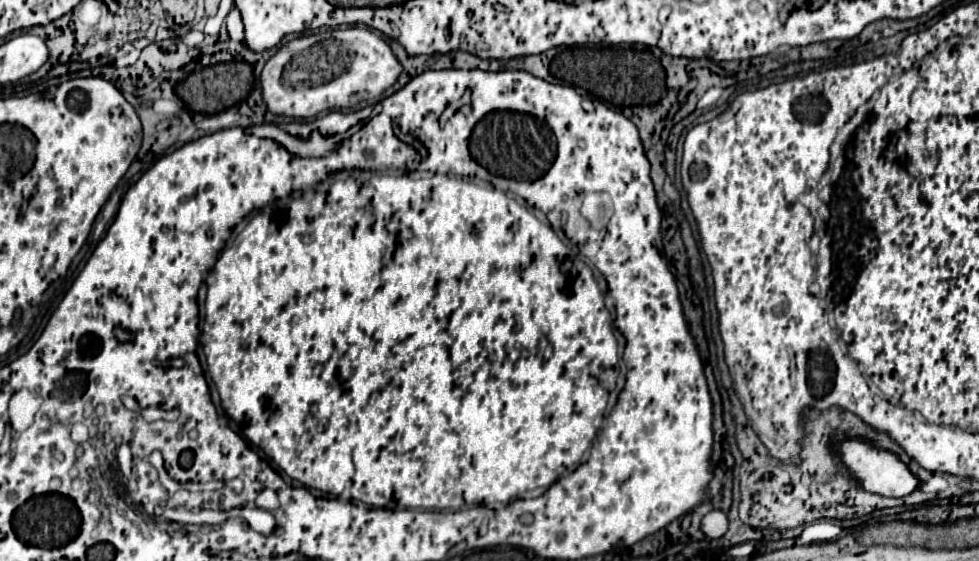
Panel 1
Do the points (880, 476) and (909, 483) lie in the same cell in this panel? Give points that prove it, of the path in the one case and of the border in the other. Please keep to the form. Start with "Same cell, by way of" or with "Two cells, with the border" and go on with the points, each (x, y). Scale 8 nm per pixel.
Same cell, by way of (894, 482)

